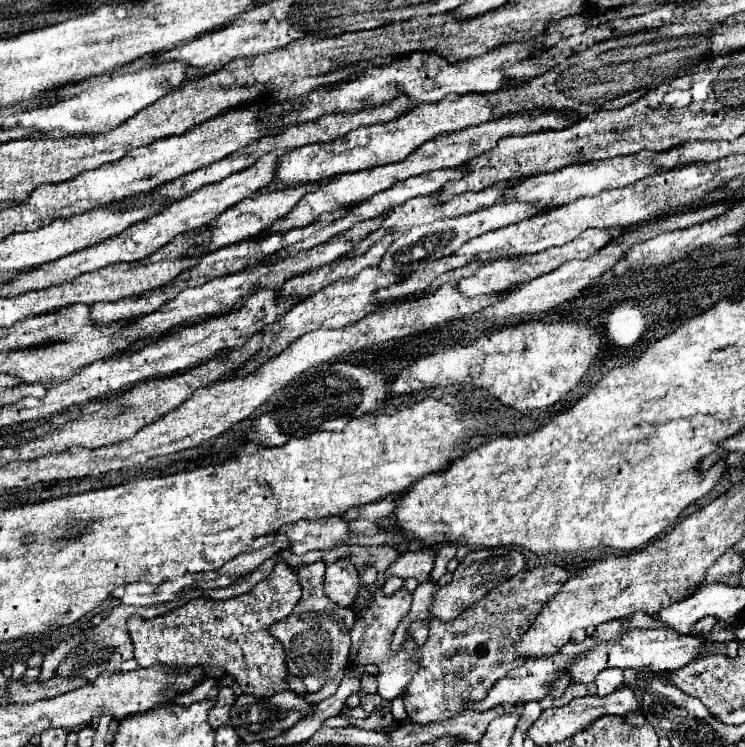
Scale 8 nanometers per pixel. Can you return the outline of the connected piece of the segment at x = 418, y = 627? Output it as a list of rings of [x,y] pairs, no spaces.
[[[413,622],[411,626],[409,626],[409,634],[413,636],[413,640],[417,642],[417,648],[425,642],[425,638],[427,638],[427,624],[423,624],[423,622]]]

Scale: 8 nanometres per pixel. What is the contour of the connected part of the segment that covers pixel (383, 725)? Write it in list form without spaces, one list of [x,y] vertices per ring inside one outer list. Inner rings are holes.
[[[379,710],[377,714],[371,714],[365,720],[349,718],[349,724],[357,728],[365,728],[365,730],[387,730],[389,726],[393,726],[393,716],[389,710]]]

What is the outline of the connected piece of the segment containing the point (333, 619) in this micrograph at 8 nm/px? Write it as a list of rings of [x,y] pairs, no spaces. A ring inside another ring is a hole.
[[[323,562],[303,564],[297,568],[303,596],[299,604],[293,608],[293,612],[285,620],[275,622],[273,628],[269,630],[285,648],[287,656],[285,662],[289,674],[301,678],[307,692],[317,692],[327,680],[335,678],[337,672],[345,672],[351,654],[351,628],[355,624],[355,612],[351,608],[333,606],[333,602],[325,598],[323,574],[325,574]]]

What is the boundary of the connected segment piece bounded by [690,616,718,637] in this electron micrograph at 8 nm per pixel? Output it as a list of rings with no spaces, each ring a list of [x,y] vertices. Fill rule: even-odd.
[[[712,616],[702,618],[694,625],[690,635],[693,637],[704,637],[717,623],[717,621],[718,620]]]

